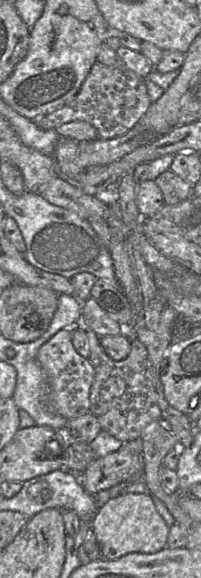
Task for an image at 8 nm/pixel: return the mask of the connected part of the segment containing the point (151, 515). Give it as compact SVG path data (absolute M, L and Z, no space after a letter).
M131 492L109 499L100 505L89 526L95 532L102 558L108 560L129 553L156 553L166 547L169 533L150 493Z

